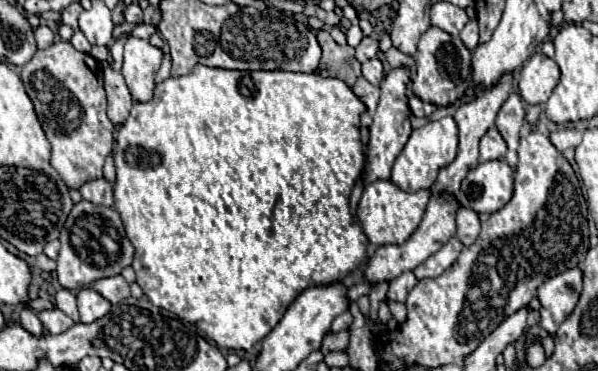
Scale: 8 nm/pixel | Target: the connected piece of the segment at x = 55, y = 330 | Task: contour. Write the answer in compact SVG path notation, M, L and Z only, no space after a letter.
M61 310L39 312L39 320L43 322L43 326L45 326L45 330L47 330L49 334L61 334L61 332L69 330L69 328L75 324L75 322L73 322L69 316L65 316Z

